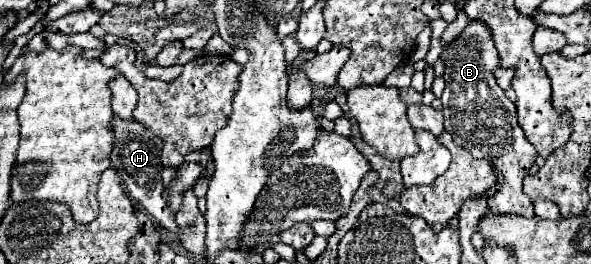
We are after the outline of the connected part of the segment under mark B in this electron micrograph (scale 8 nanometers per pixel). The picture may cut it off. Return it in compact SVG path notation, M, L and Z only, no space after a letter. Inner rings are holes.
M470 22L464 32L458 36L454 44L444 48L446 72L444 82L446 90L442 94L442 114L444 114L444 130L452 134L454 142L466 148L474 158L490 160L494 168L498 168L504 176L500 190L488 200L488 212L492 214L520 214L534 216L534 206L528 196L522 192L522 180L534 164L538 152L526 140L522 128L516 120L516 106L510 98L506 98L504 90L496 84L494 70L500 60L496 56L496 46L492 34L484 24Z

